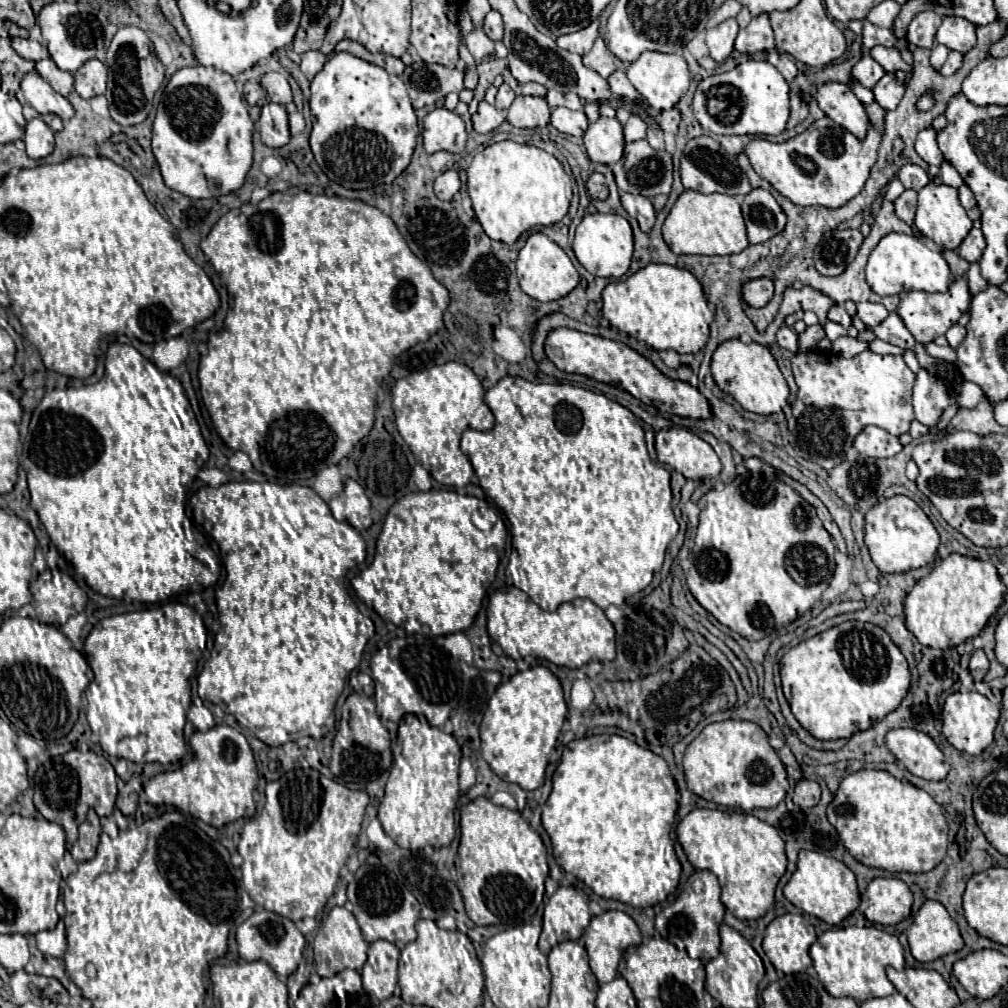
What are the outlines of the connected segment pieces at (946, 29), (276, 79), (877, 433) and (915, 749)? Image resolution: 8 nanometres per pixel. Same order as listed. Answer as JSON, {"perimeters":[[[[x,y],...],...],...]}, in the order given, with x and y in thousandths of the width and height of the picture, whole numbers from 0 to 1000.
{"perimeters":[[[[937,17],[929,33],[929,41],[944,51],[960,53],[968,45],[968,27],[954,17]]],[[[264,72],[258,78],[258,84],[264,88],[268,100],[278,102],[278,104],[284,104],[284,102],[290,100],[290,90],[288,90],[288,84],[286,84],[282,74],[278,74],[278,72]]],[[[861,422],[847,436],[847,443],[853,447],[855,453],[887,453],[889,449],[895,447],[891,434],[865,422]]],[[[885,723],[879,729],[879,741],[909,771],[935,775],[942,765],[931,739],[911,723]]]]}

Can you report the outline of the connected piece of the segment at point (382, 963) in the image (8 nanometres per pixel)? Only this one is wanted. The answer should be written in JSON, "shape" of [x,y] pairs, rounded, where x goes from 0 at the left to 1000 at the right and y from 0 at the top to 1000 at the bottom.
{"shape":[[[371,934],[367,936],[365,953],[359,961],[359,973],[363,971],[363,985],[371,991],[389,989],[395,973],[395,949],[397,943],[387,934]]]}

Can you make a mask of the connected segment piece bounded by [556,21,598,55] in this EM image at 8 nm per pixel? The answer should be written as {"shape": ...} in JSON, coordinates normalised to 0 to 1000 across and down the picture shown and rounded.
{"shape":[[[587,21],[583,27],[571,31],[571,33],[565,33],[565,35],[556,35],[552,39],[552,45],[556,49],[562,49],[565,53],[573,53],[573,55],[581,55],[589,41],[593,37],[593,21]]]}

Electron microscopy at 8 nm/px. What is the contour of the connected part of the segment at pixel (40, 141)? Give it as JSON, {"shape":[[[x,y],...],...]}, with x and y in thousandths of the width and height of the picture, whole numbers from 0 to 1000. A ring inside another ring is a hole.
{"shape":[[[36,116],[26,124],[24,142],[30,158],[48,156],[54,150],[54,130],[40,116]]]}

